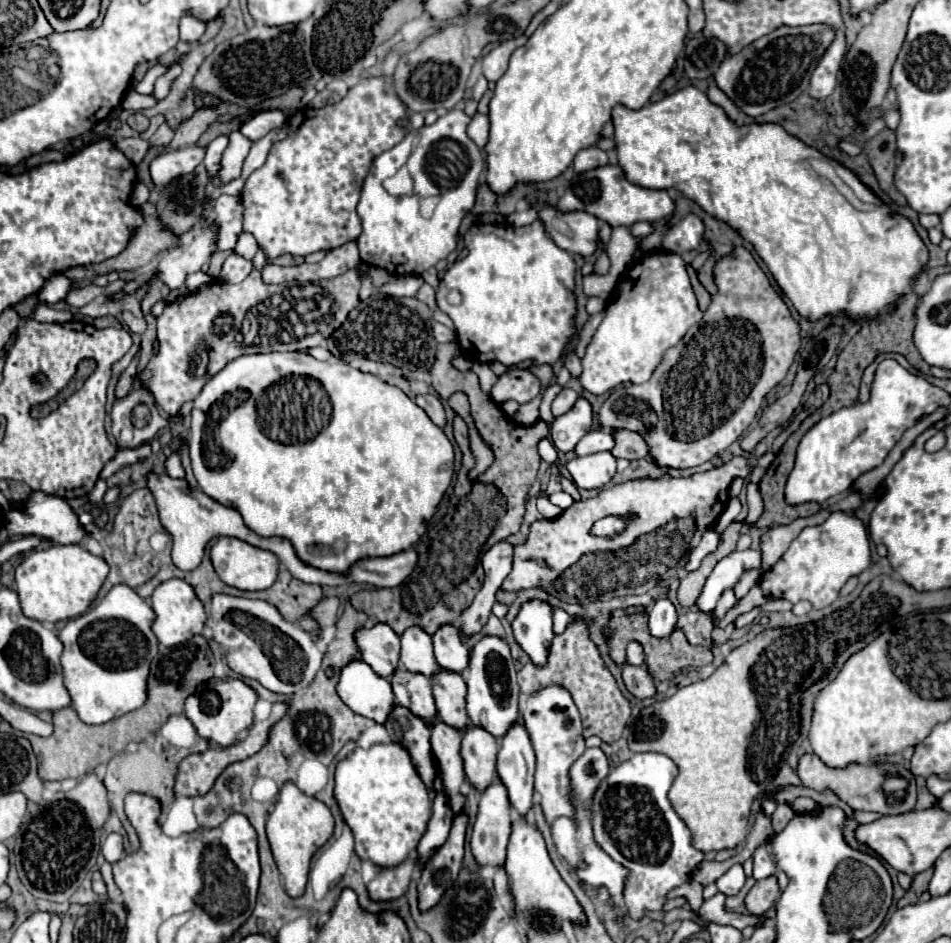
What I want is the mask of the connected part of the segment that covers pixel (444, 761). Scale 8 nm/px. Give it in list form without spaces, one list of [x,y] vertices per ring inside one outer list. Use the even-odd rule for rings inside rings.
[[[439,716],[433,718],[431,724],[431,748],[439,762],[439,770],[443,774],[443,786],[447,786],[447,796],[451,798],[451,808],[459,814],[459,806],[463,806],[465,796],[461,794],[463,760],[459,758],[459,730],[445,724]]]

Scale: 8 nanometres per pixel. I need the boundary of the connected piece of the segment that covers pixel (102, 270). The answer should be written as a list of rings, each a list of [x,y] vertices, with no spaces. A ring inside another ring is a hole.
[[[151,202],[141,204],[137,210],[143,214],[143,224],[133,230],[133,234],[131,234],[131,238],[129,238],[129,244],[125,246],[125,250],[123,250],[119,256],[107,258],[107,260],[97,262],[97,264],[85,264],[85,266],[81,266],[81,268],[75,266],[75,268],[65,270],[63,274],[65,274],[67,278],[71,278],[71,280],[79,280],[79,276],[81,276],[81,280],[87,280],[87,278],[93,278],[95,272],[97,272],[97,274],[107,274],[107,272],[111,272],[111,270],[117,270],[117,272],[119,272],[119,270],[135,270],[135,268],[139,268],[139,266],[149,264],[153,258],[159,256],[159,252],[165,252],[165,250],[169,250],[171,246],[175,246],[175,240],[177,240],[175,234],[171,234],[169,230],[159,230],[159,218],[155,218],[155,206],[153,206]]]

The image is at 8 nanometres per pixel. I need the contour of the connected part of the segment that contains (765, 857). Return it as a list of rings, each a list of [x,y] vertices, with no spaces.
[[[759,846],[759,850],[755,850],[753,858],[755,858],[755,866],[753,866],[753,878],[755,878],[755,880],[769,878],[769,876],[775,876],[775,874],[777,874],[777,868],[775,868],[775,864],[771,862],[769,848],[767,848],[767,846]]]

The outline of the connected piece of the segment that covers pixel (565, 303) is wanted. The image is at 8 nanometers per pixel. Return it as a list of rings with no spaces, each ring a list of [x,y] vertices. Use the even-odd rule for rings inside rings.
[[[539,220],[521,228],[509,224],[473,224],[465,234],[465,248],[469,254],[449,266],[437,290],[439,310],[445,312],[457,328],[457,344],[465,350],[461,354],[471,362],[499,360],[507,366],[521,364],[525,360],[535,360],[537,364],[557,362],[569,336],[575,332],[575,262],[571,254],[547,238]],[[453,288],[463,296],[459,306],[451,306],[447,302],[447,292]]]

